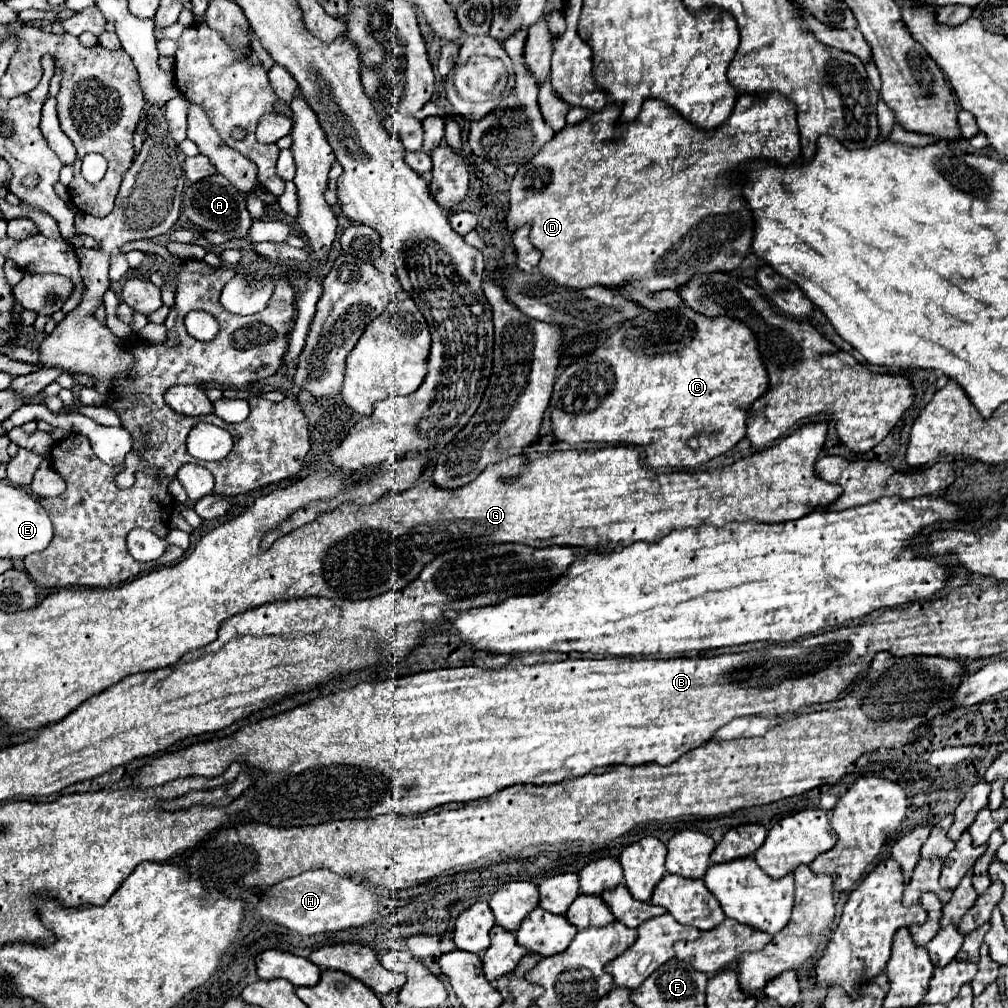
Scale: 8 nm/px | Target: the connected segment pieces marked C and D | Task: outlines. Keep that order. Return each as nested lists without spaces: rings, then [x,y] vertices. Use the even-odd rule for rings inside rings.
[[[677,306],[673,310],[661,310],[661,312],[651,312],[651,310],[641,310],[641,316],[635,316],[633,320],[625,322],[615,334],[613,338],[607,338],[607,342],[597,348],[593,354],[577,360],[575,364],[567,366],[567,370],[563,370],[555,382],[555,390],[553,390],[553,398],[555,400],[555,410],[551,412],[551,426],[553,432],[557,436],[557,440],[561,442],[569,442],[569,444],[579,444],[579,442],[605,442],[605,444],[627,444],[627,446],[641,446],[643,450],[647,450],[647,466],[649,468],[693,468],[699,464],[709,462],[715,456],[721,456],[725,452],[729,452],[737,442],[741,442],[747,434],[747,408],[751,408],[751,404],[755,400],[759,400],[769,386],[769,376],[767,376],[767,368],[761,360],[759,348],[757,348],[757,338],[755,334],[741,324],[735,318],[729,316],[717,316],[717,318],[709,318],[703,316],[695,310],[691,310],[689,306]]]
[[[741,92],[735,104],[735,112],[729,116],[729,120],[725,124],[721,124],[715,130],[701,130],[697,126],[693,126],[691,122],[687,122],[679,112],[675,112],[675,108],[671,108],[667,102],[655,100],[655,98],[647,98],[647,102],[643,102],[643,108],[637,116],[637,120],[623,124],[621,118],[621,106],[619,102],[609,102],[605,108],[601,108],[599,112],[593,112],[591,116],[587,116],[583,122],[577,124],[565,124],[565,128],[553,136],[553,140],[549,140],[545,144],[545,148],[531,160],[527,162],[523,168],[519,168],[519,172],[515,174],[513,182],[511,182],[511,190],[509,190],[509,198],[511,198],[511,206],[509,206],[509,216],[507,216],[507,230],[515,232],[515,228],[523,226],[523,224],[531,224],[531,242],[537,250],[541,250],[543,258],[539,262],[539,270],[555,280],[559,286],[569,286],[569,288],[587,288],[587,286],[605,286],[605,288],[623,288],[625,284],[635,284],[639,288],[649,288],[651,292],[659,292],[659,290],[677,290],[683,282],[687,282],[691,276],[695,274],[707,274],[707,272],[731,272],[735,270],[741,260],[745,258],[747,250],[751,248],[751,240],[753,240],[753,216],[745,206],[745,200],[741,198],[741,184],[737,182],[737,178],[731,178],[727,174],[727,170],[731,170],[733,166],[743,164],[745,160],[775,160],[781,166],[787,166],[795,160],[799,160],[801,156],[801,144],[799,144],[799,128],[797,128],[797,106],[787,100],[785,96],[771,92],[769,96],[757,96],[757,94],[747,94]]]

